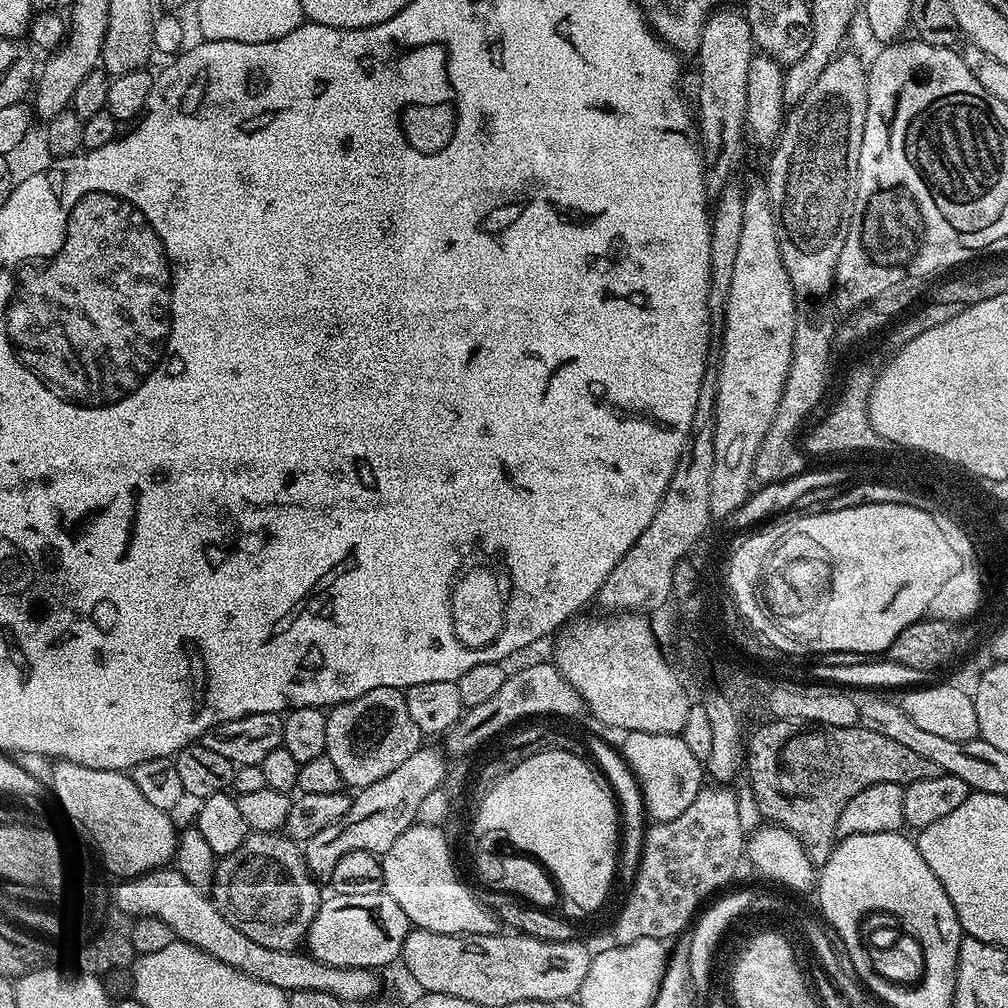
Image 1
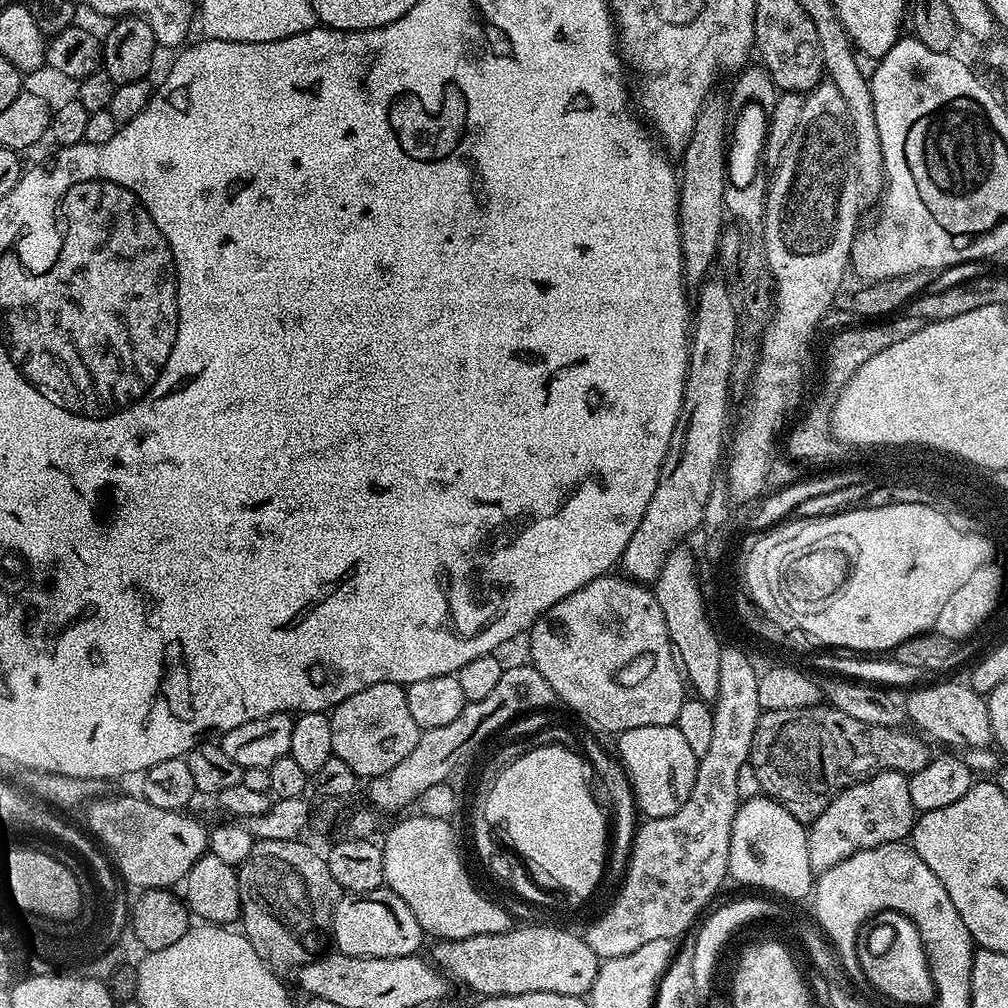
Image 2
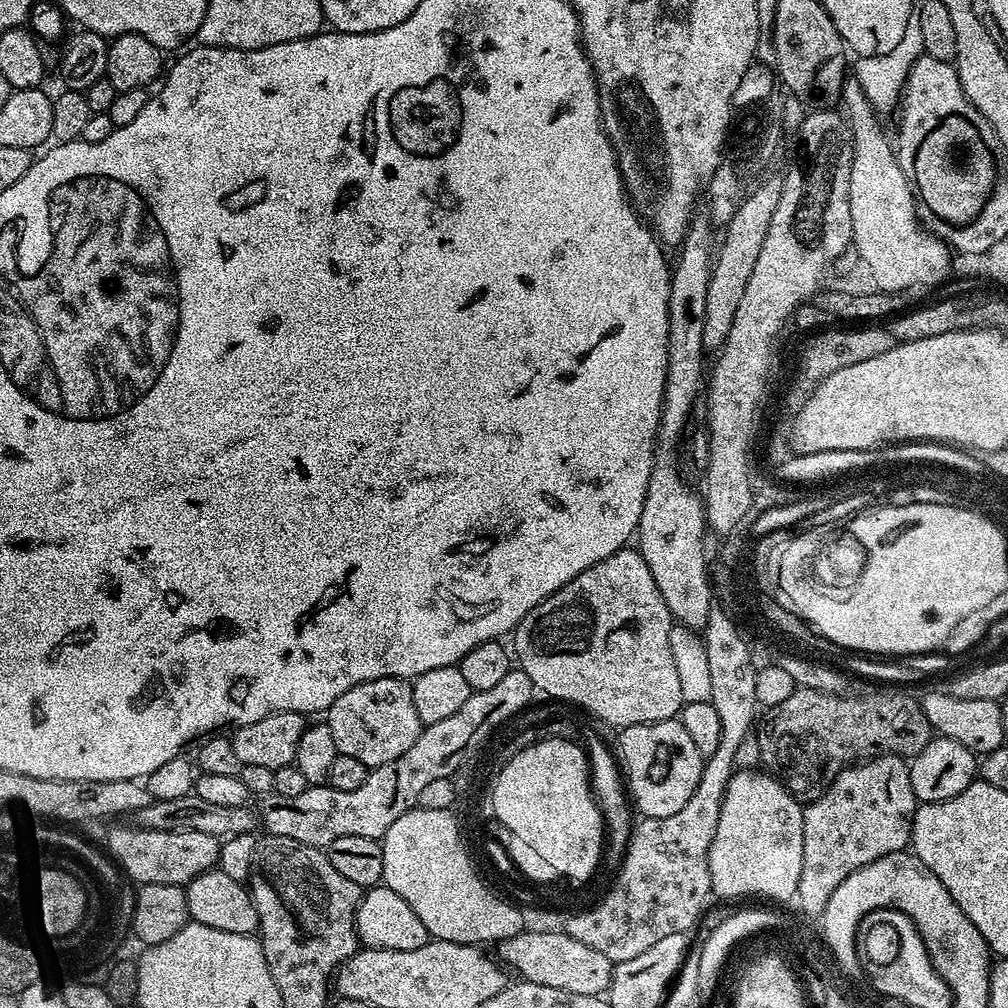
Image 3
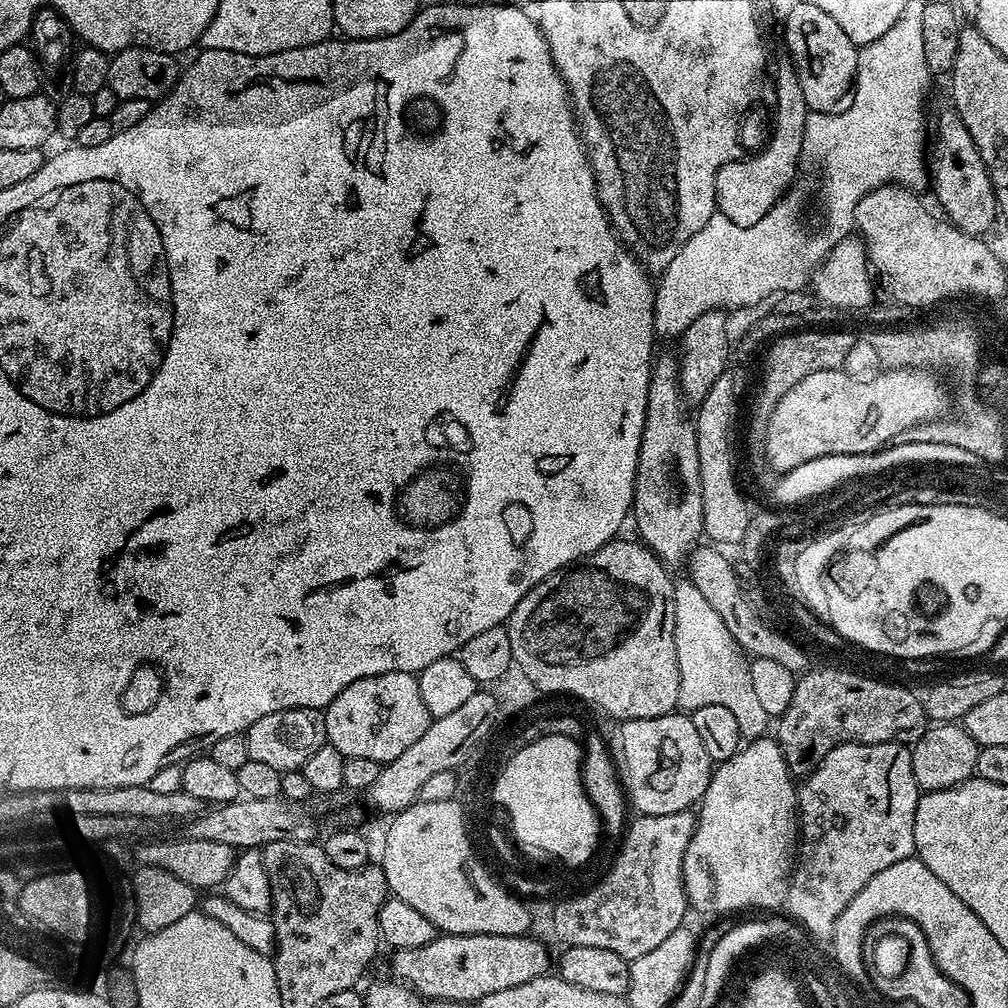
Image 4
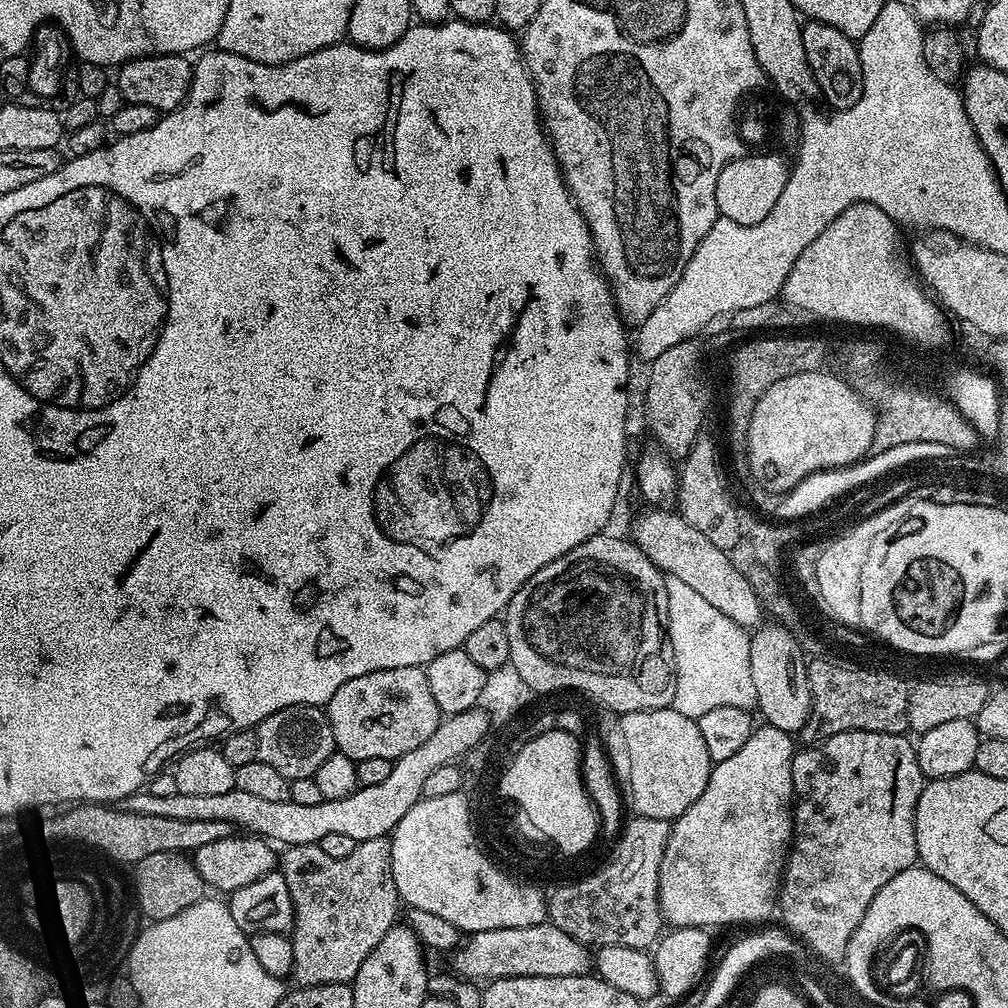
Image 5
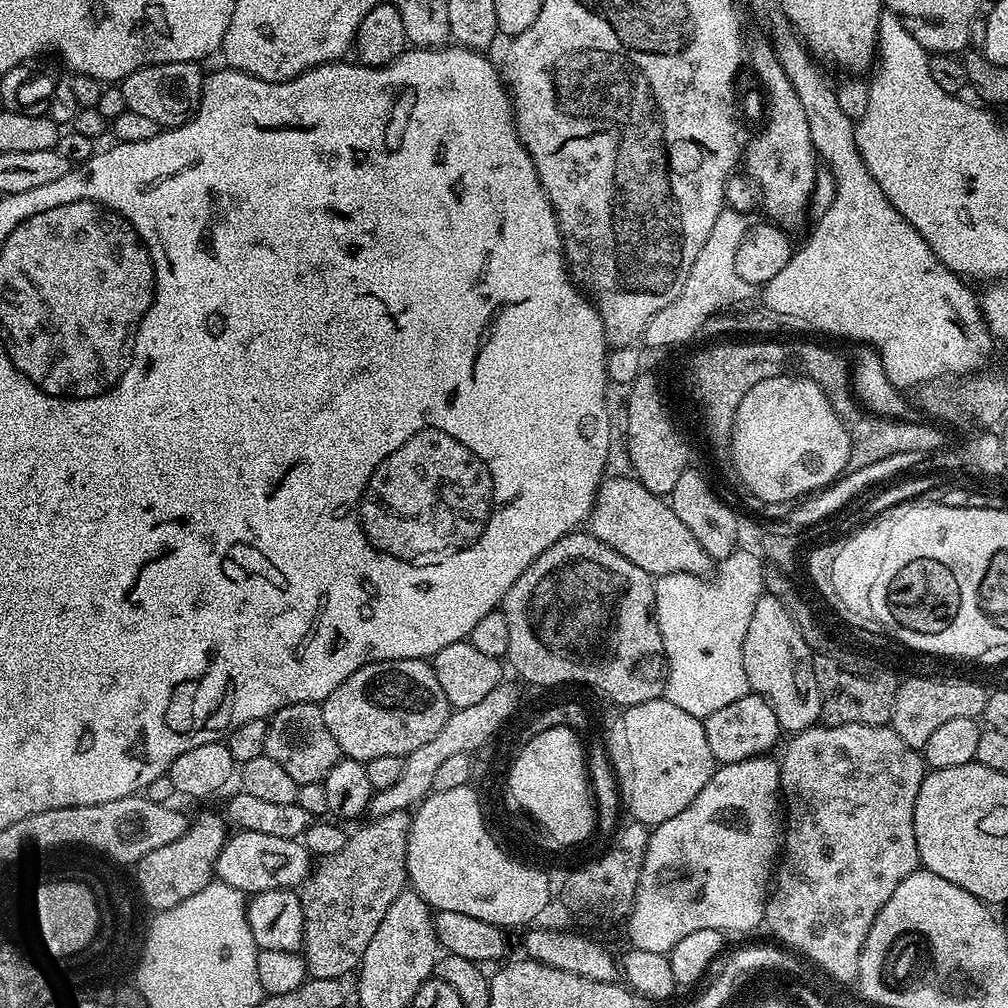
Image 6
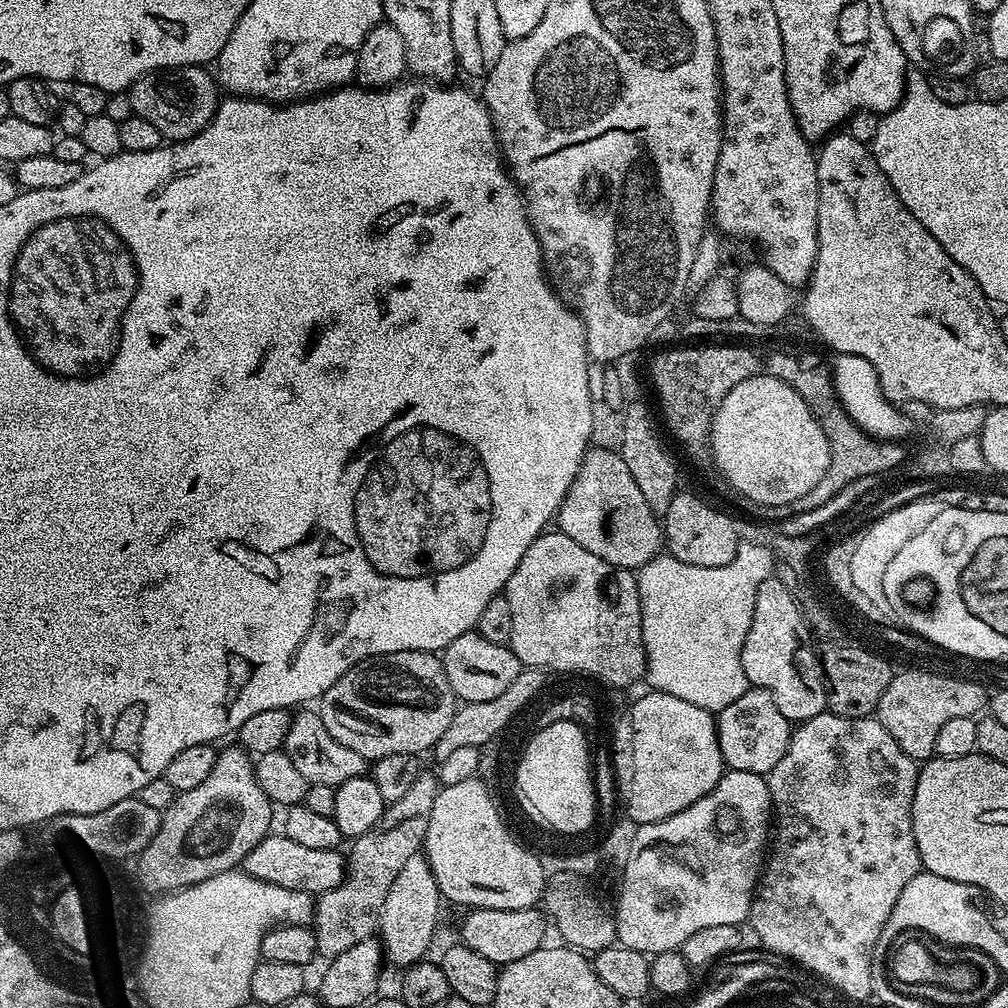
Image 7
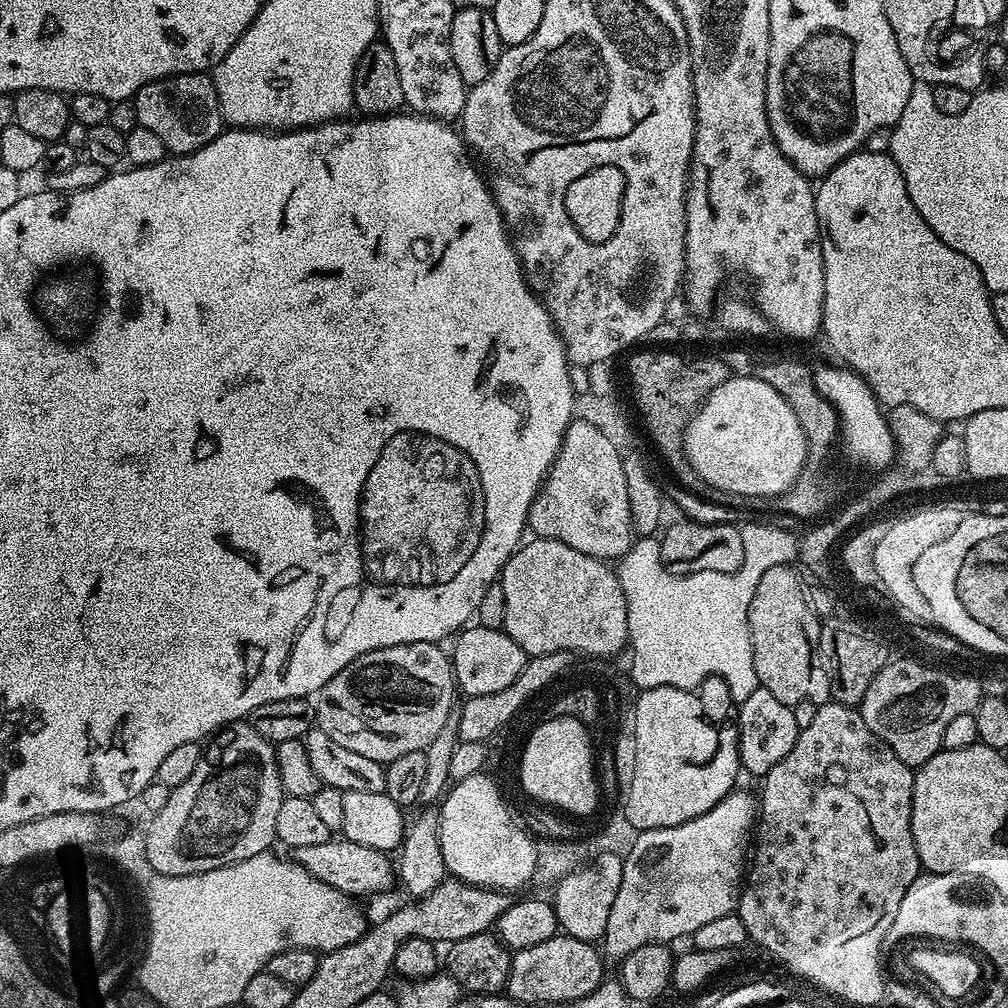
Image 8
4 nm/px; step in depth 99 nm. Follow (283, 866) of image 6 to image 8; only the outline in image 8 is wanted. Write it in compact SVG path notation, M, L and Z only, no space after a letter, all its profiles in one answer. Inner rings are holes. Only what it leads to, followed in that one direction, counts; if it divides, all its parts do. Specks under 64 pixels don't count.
M333 838L321 842L319 846L297 848L294 859L314 878L353 898L361 898L360 896L366 895L367 892L384 892L398 880L393 861L392 864L388 861L391 860L389 853L379 852L370 846L362 846L362 842L350 842L343 838Z

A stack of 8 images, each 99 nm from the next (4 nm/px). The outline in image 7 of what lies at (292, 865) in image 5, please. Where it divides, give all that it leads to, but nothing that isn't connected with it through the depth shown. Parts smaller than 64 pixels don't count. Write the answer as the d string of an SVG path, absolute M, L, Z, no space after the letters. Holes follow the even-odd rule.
M422 774L410 786L410 791L398 802L387 805L380 821L366 834L355 837L351 841L352 853L346 856L346 875L344 880L332 890L326 890L315 897L316 900L316 951L321 957L333 958L348 950L350 946L355 946L363 939L370 939L374 936L380 923L380 911L386 902L386 894L390 894L390 886L394 883L394 878L398 878L398 870L402 870L402 865L406 863L415 852L421 851L424 847L424 836L428 832L430 824L430 810L434 810L434 798L442 791L435 775Z

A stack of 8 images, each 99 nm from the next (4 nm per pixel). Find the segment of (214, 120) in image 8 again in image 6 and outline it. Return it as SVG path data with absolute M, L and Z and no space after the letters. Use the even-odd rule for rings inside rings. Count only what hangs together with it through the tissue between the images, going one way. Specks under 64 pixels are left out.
M166 62L134 70L134 74L130 74L119 85L125 109L158 122L161 129L177 128L190 122L202 102L206 72L200 68L203 67L196 62Z

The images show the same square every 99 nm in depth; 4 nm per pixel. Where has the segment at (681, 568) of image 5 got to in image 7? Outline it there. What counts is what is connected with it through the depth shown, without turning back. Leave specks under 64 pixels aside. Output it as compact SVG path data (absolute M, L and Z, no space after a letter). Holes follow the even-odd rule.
M589 447L584 453L582 466L559 512L556 513L555 523L558 525L558 531L566 534L566 538L574 538L574 542L578 542L578 546L583 546L585 550L590 550L590 554L598 554L598 558L629 570L639 570L643 564L661 555L662 545L665 543L661 521L638 490L638 485L619 451L611 447Z

